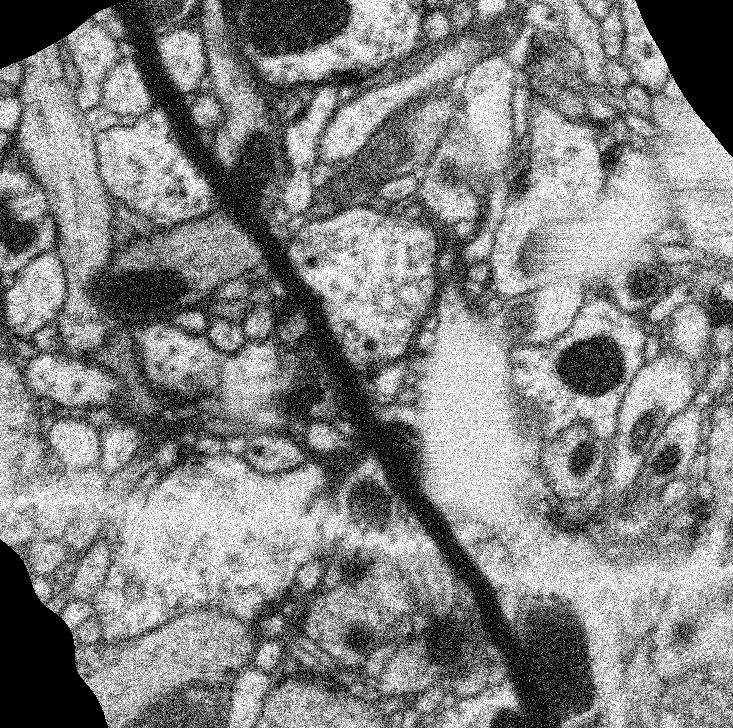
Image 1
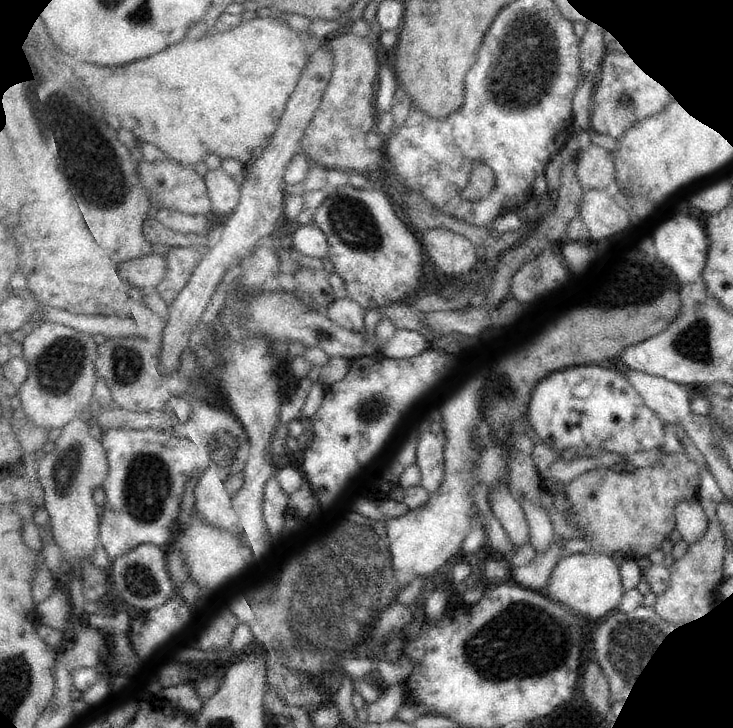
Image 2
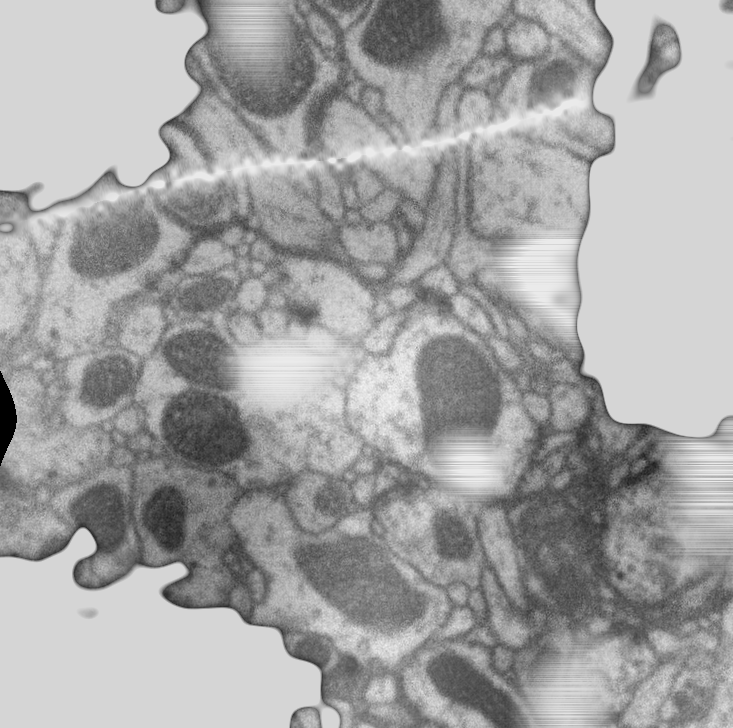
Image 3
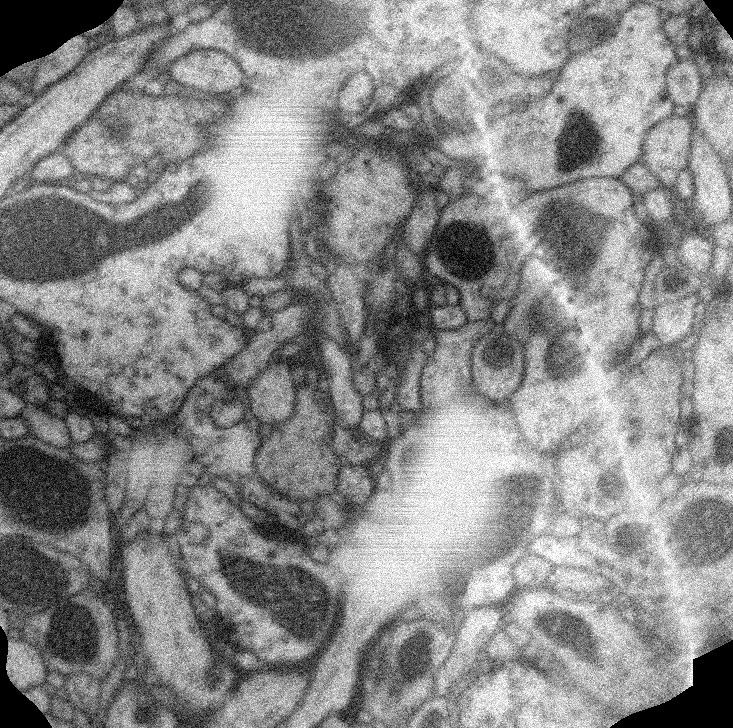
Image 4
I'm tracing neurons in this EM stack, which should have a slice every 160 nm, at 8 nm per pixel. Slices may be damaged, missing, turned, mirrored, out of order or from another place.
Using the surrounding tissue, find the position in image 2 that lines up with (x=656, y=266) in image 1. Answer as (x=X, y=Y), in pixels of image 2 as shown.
(x=129, y=597)

